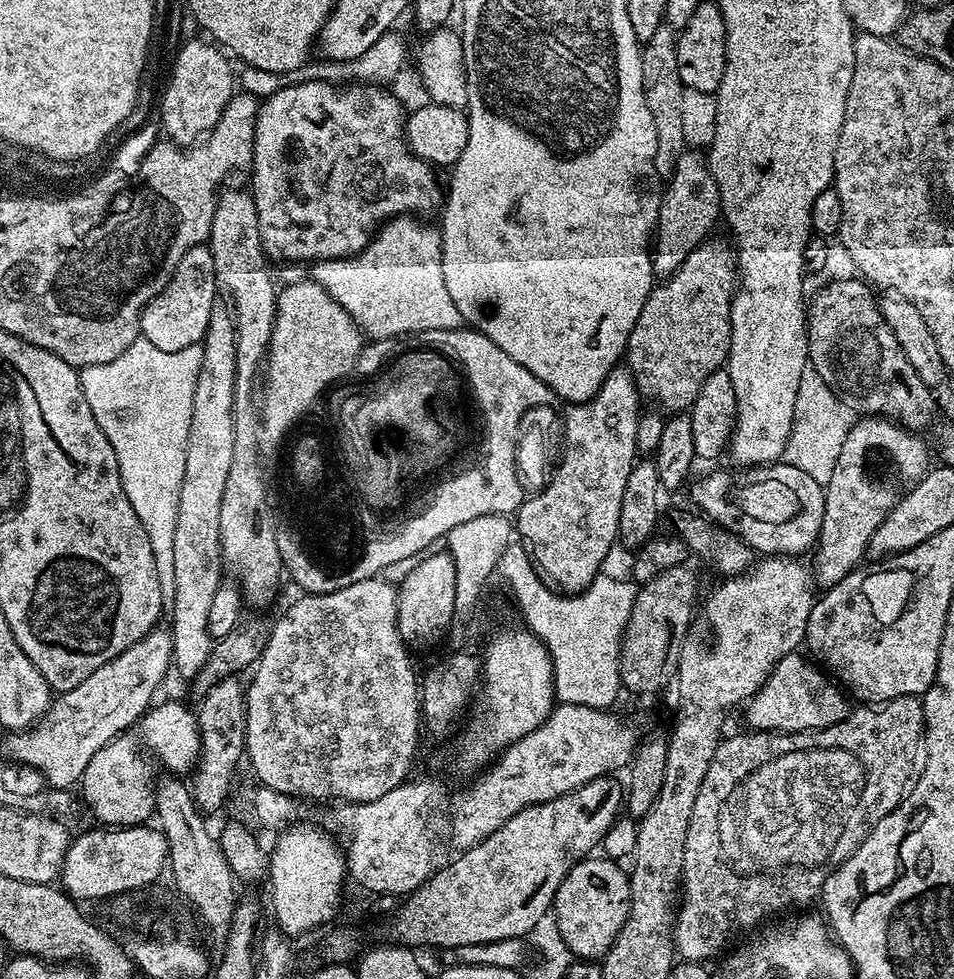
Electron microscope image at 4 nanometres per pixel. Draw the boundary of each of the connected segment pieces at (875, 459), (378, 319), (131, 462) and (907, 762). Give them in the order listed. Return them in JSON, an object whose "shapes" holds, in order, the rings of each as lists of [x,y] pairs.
{"shapes":[[[[870,416],[867,418],[857,419],[856,424],[846,435],[846,442],[842,443],[842,450],[839,451],[838,462],[835,463],[834,474],[831,475],[831,479],[828,485],[824,486],[824,513],[822,514],[822,526],[820,527],[820,538],[814,545],[814,553],[816,552],[816,564],[814,563],[814,580],[817,585],[821,584],[821,589],[827,590],[833,588],[838,582],[842,582],[842,578],[846,578],[852,573],[855,568],[865,559],[868,550],[868,539],[874,534],[874,530],[878,530],[878,526],[882,526],[882,522],[886,518],[886,514],[889,510],[896,505],[898,499],[898,491],[896,492],[896,480],[892,476],[884,476],[879,480],[878,477],[872,476],[872,472],[876,472],[884,464],[884,456],[888,459],[888,464],[892,467],[892,472],[900,480],[908,480],[907,482],[915,482],[920,480],[925,472],[930,467],[930,461],[928,461],[928,448],[930,452],[930,444],[924,441],[923,435],[915,432],[909,432],[906,428],[901,428],[895,420],[886,420],[878,416]]],[[[412,216],[386,222],[358,255],[317,261],[312,278],[351,314],[371,339],[395,339],[413,332],[463,327],[461,311],[454,304],[443,277],[439,229]]],[[[143,338],[130,342],[114,362],[102,362],[102,366],[86,366],[79,369],[82,394],[90,402],[90,410],[98,426],[106,434],[114,454],[118,458],[120,481],[138,514],[138,522],[150,538],[150,550],[154,550],[154,562],[158,570],[161,588],[171,589],[174,578],[174,526],[178,522],[178,494],[182,490],[182,474],[186,470],[186,442],[190,438],[190,414],[194,406],[194,388],[198,374],[204,367],[204,349],[200,344],[186,346],[186,350],[158,350],[154,342]]],[[[903,696],[876,702],[871,706],[856,707],[849,711],[848,717],[842,722],[829,728],[820,728],[816,732],[786,733],[752,730],[747,733],[749,736],[732,736],[729,740],[728,737],[721,739],[720,744],[714,750],[714,756],[710,758],[710,764],[706,766],[706,776],[702,778],[702,786],[698,786],[698,798],[694,798],[694,810],[690,814],[686,830],[684,871],[682,873],[684,901],[681,904],[679,901],[678,911],[674,916],[674,948],[681,961],[708,962],[711,956],[721,955],[720,947],[731,938],[732,932],[738,931],[739,928],[753,927],[752,929],[755,929],[792,910],[787,910],[787,908],[792,908],[795,904],[804,904],[807,900],[815,901],[832,870],[840,867],[842,862],[846,862],[846,858],[850,858],[852,851],[868,837],[872,827],[900,805],[913,779],[912,763],[915,760],[917,763],[918,749],[921,747],[924,734],[924,705],[921,697]]]]}

